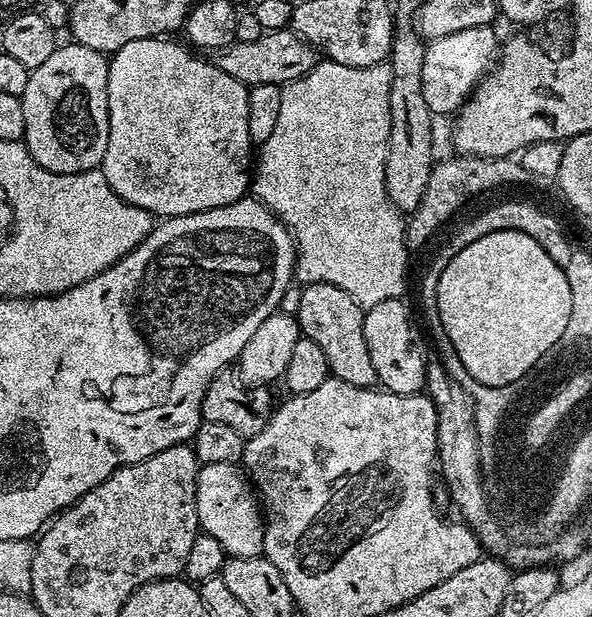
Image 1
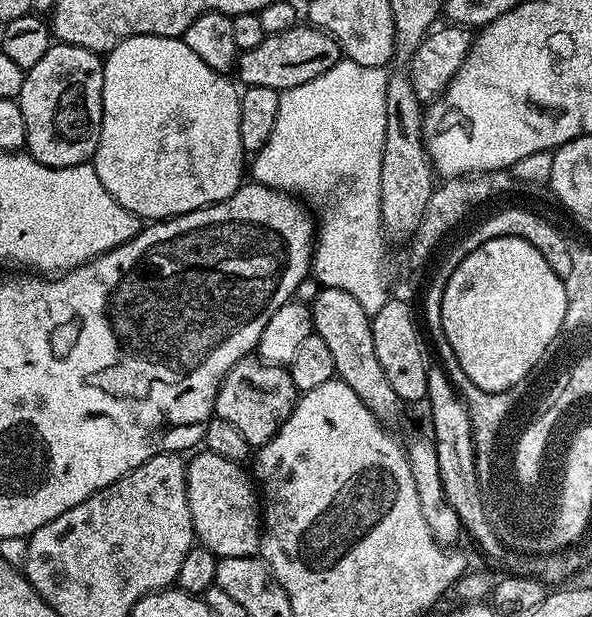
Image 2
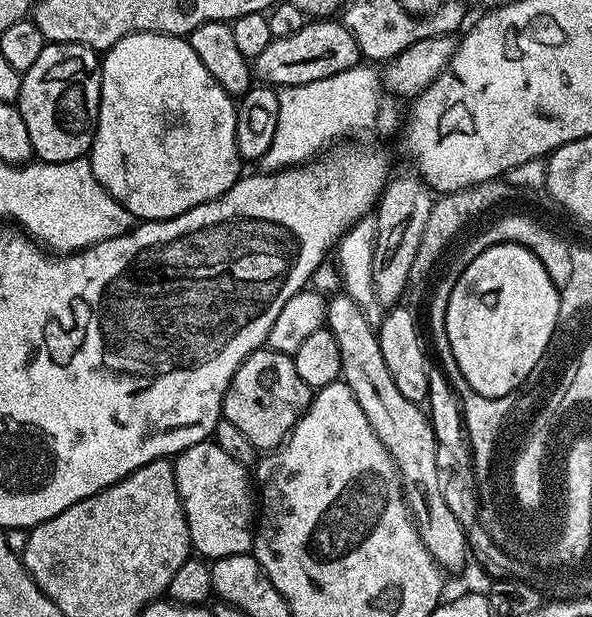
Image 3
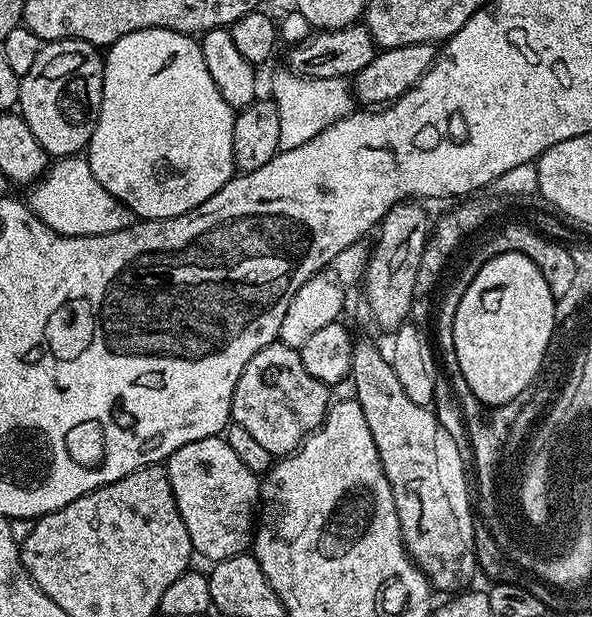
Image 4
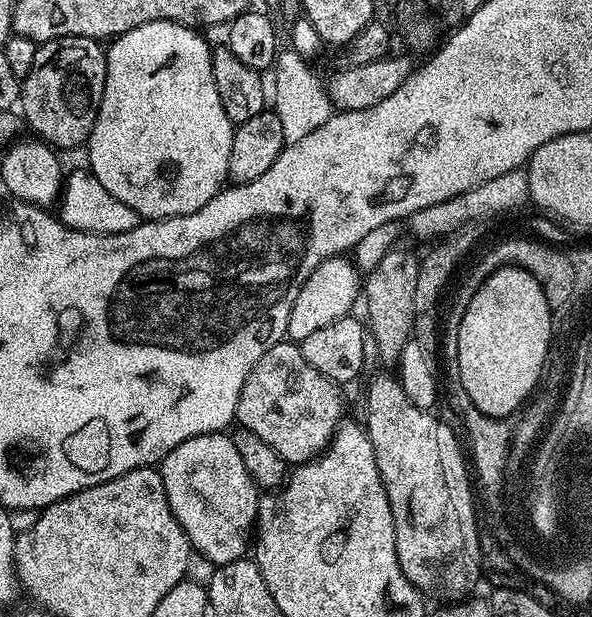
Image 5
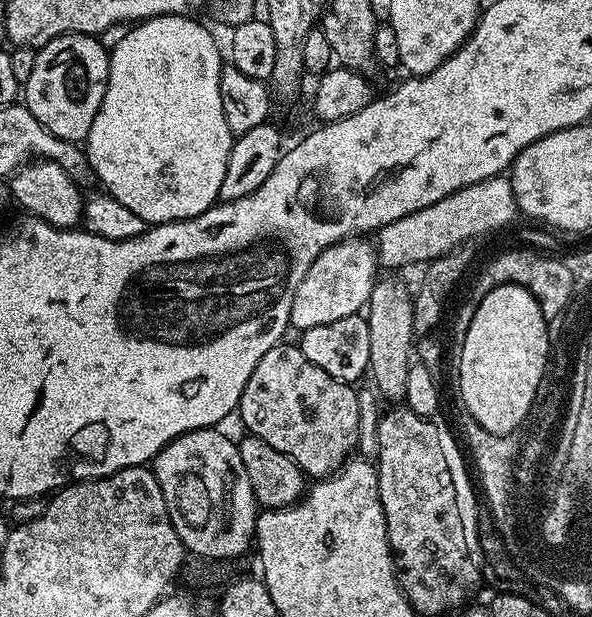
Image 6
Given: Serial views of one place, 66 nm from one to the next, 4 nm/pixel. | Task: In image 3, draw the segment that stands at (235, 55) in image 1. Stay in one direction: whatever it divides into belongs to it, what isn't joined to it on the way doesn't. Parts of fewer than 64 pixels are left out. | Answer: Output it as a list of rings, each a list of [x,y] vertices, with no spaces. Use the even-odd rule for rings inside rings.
[[[316,18],[306,22],[298,34],[290,34],[290,38],[272,39],[270,46],[254,58],[254,76],[257,81],[289,88],[330,78],[330,74],[342,74],[342,70],[357,67],[361,60],[360,47],[358,42],[354,42],[354,34],[350,34],[339,19]]]

